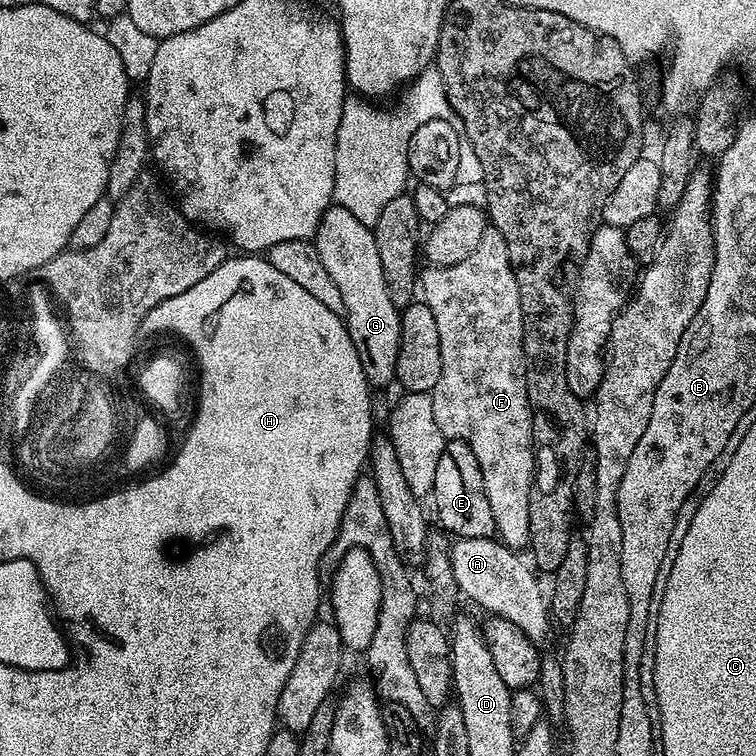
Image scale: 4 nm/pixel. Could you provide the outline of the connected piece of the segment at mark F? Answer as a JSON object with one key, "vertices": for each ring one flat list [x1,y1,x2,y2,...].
{"vertices":[[489,226,482,242,478,242,478,250,474,250,470,258,462,258,462,262,454,262,454,266,445,268,428,266,425,269,425,272,423,269,418,276,418,292,422,297,422,303,430,310,430,314,434,314,434,322,438,322,438,342,442,350,442,374,431,391,434,419,438,424,438,430,444,435,445,441,461,440,466,442,466,446,470,446,470,450,474,450,474,458,478,458,478,466,482,470,482,486,486,486,486,498,490,501,490,514,494,514,496,536,500,543,507,548,527,549,530,542,530,490,536,473,536,450,532,447,532,411,528,405,524,373,524,319,520,287,514,278,510,254,506,250,506,238,502,238,502,234,498,234,496,228]]}

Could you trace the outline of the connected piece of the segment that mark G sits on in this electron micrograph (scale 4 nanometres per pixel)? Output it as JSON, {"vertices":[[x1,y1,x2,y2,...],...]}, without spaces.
{"vertices":[[335,202,328,205,324,217,318,222,314,237,318,258,326,266,331,280,342,293,344,306,342,319,348,326,350,342,358,350,358,362,362,362,362,374,366,374,369,385,379,390,396,379,398,352,400,350,401,309,394,306,386,278,382,274,382,261,378,259,376,233,367,228,350,210]]}

